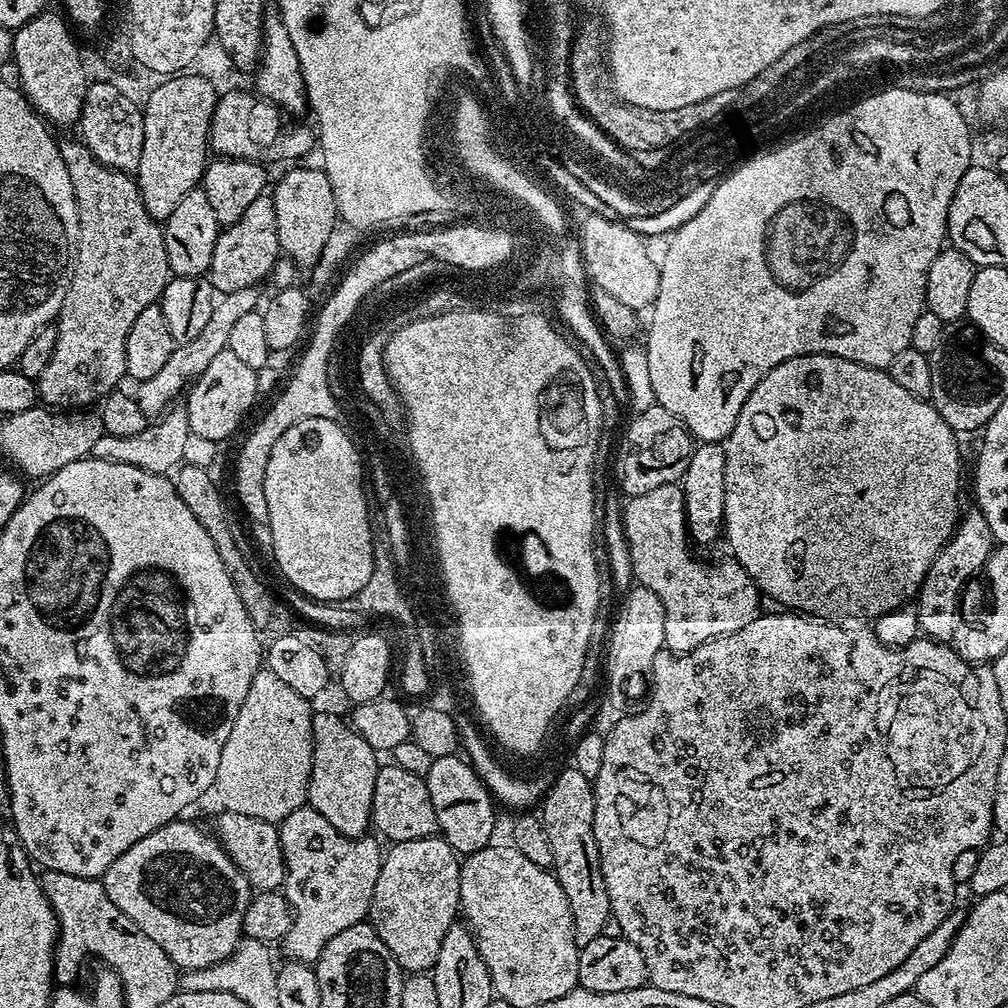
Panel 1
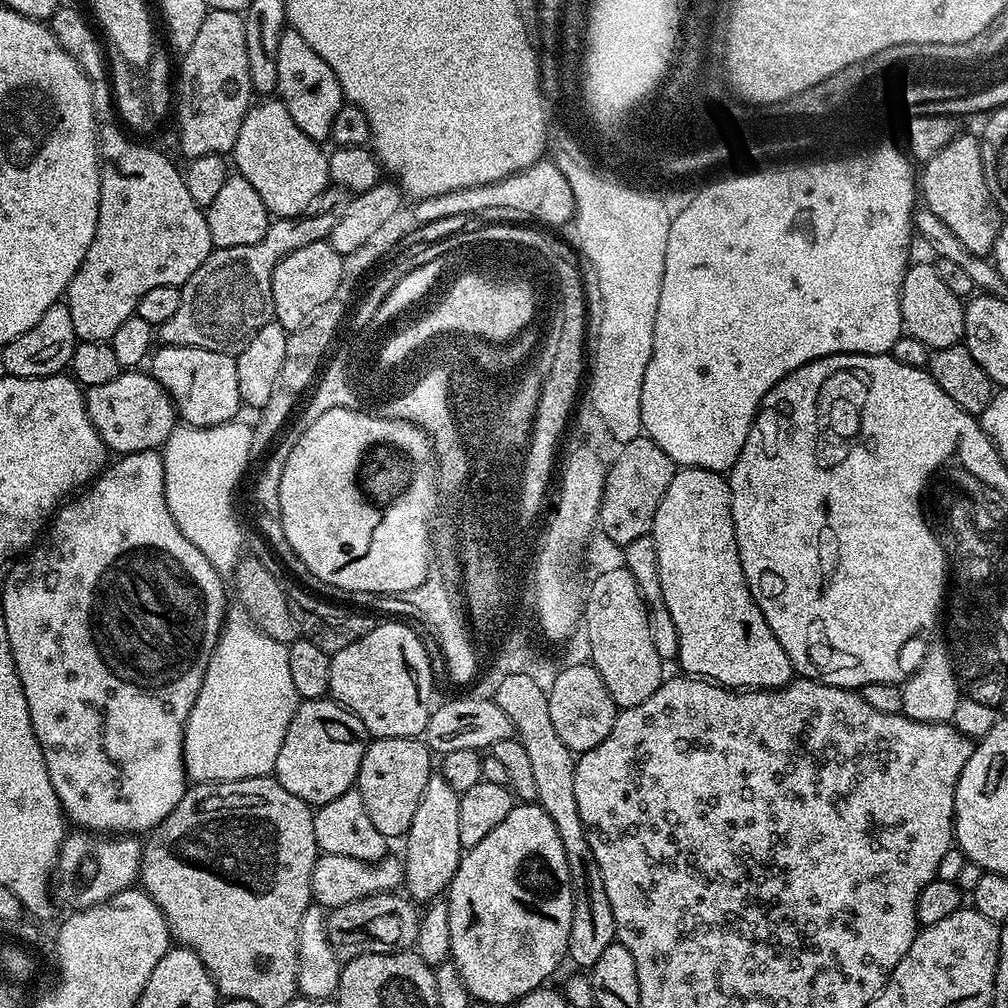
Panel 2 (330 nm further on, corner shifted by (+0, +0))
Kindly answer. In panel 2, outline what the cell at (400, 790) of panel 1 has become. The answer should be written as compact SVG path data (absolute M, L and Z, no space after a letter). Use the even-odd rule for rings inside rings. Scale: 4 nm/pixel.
M376 738L369 743L362 758L362 766L356 775L355 787L362 794L362 802L366 802L366 814L370 814L370 822L374 822L378 834L395 838L407 833L410 822L414 822L414 810L418 810L418 798L422 798L426 782L434 775L432 759L432 749L420 738Z

